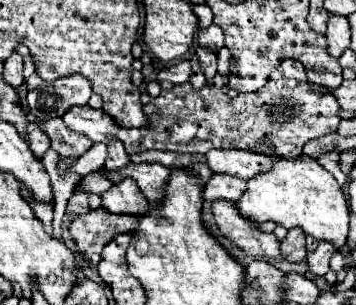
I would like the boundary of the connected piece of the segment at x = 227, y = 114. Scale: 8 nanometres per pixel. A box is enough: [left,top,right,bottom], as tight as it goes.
[63,59,339,157]

